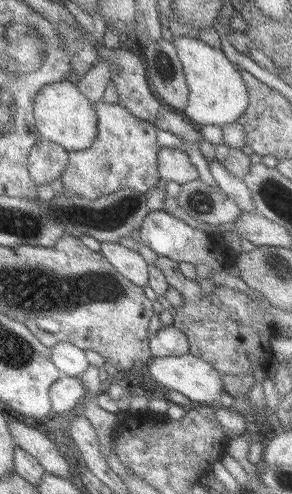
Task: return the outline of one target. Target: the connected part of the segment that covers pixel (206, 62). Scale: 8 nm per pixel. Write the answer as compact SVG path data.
M193 36L172 38L171 44L181 64L185 84L188 90L187 105L180 111L191 124L199 126L217 126L231 123L243 113L248 96L238 67L230 62L220 49L207 46Z

